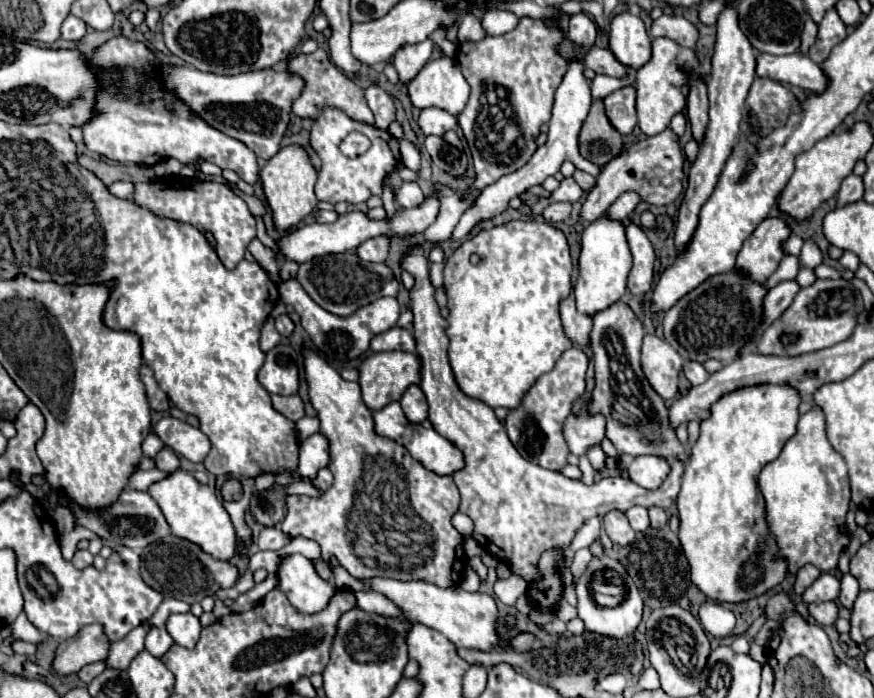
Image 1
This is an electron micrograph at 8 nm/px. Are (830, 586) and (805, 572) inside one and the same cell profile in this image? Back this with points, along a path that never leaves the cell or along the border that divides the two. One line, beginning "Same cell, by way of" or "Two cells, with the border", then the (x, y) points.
Two cells, with the border (799, 598), (820, 577), (821, 572)

